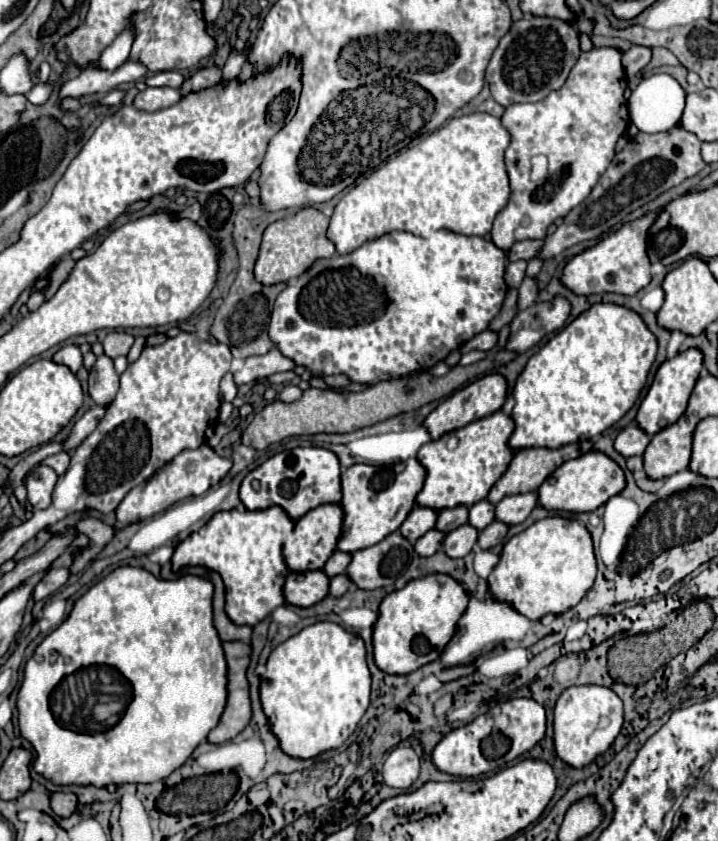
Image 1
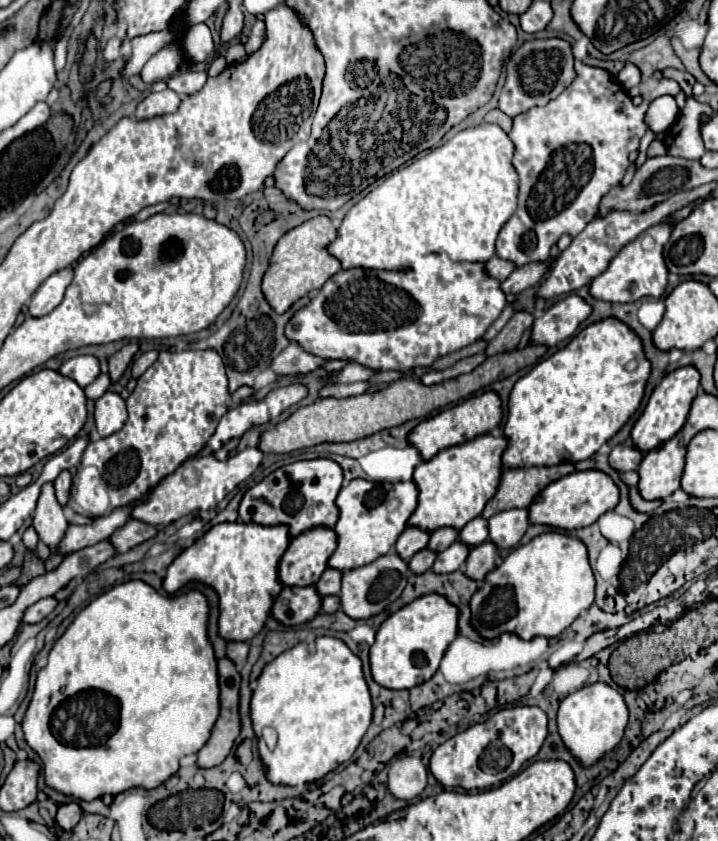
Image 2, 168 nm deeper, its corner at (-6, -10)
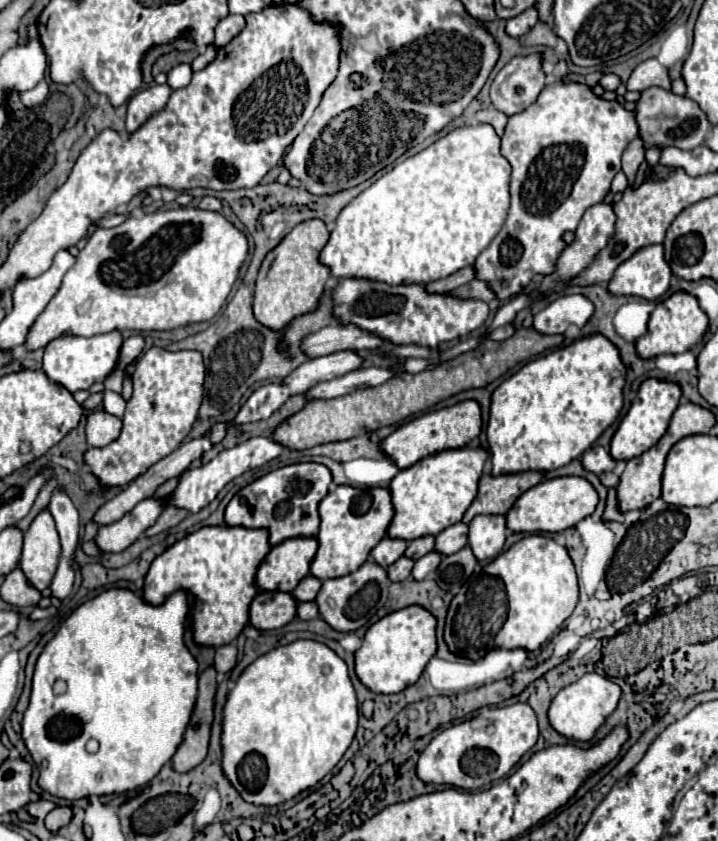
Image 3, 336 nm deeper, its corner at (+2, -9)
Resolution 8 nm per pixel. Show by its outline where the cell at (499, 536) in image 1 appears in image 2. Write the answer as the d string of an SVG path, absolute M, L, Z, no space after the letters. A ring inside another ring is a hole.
M488 540L482 542L480 546L476 546L476 548L470 550L462 572L470 580L480 582L494 568L494 554L496 554L496 546L492 542L488 542Z

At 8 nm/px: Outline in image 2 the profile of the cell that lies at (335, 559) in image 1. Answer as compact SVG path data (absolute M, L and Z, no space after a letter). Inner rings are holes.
M326 568L324 574L320 576L320 580L316 582L318 594L320 596L338 596L340 580L342 580L342 572L338 572L334 568Z

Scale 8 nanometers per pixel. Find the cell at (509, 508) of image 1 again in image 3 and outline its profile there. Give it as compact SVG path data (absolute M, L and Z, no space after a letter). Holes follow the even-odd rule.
M478 515L470 521L468 545L478 561L492 561L506 543L506 517L504 515Z

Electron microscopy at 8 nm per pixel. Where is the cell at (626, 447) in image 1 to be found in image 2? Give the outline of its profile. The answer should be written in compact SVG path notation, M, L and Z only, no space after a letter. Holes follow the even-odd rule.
M614 446L610 456L608 456L608 462L614 470L618 472L624 472L624 470L636 470L638 468L638 462L642 462L642 452L638 452L634 446Z

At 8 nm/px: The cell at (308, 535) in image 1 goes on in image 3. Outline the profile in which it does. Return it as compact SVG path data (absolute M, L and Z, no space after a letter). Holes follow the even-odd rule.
M292 537L272 547L256 573L256 585L262 591L294 591L310 573L318 541L314 537Z

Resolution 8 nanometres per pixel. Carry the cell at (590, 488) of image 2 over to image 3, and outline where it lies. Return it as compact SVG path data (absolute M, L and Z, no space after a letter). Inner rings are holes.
M556 477L528 489L506 513L506 521L508 521L508 527L518 533L522 531L556 533L556 531L574 527L584 517L592 515L596 505L598 505L598 493L590 481L586 481L584 477Z

